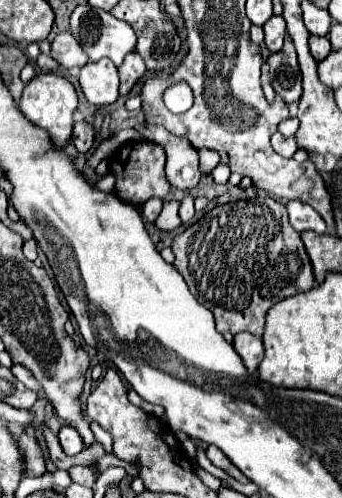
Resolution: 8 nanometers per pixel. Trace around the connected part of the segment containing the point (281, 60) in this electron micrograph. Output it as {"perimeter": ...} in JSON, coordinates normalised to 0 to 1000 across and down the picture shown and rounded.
{"perimeter":[[[836,74],[825,102],[795,106],[784,114],[789,151],[795,151],[795,175],[801,183],[836,203],[860,207],[883,191],[883,147],[865,122],[865,98],[848,74]]]}

